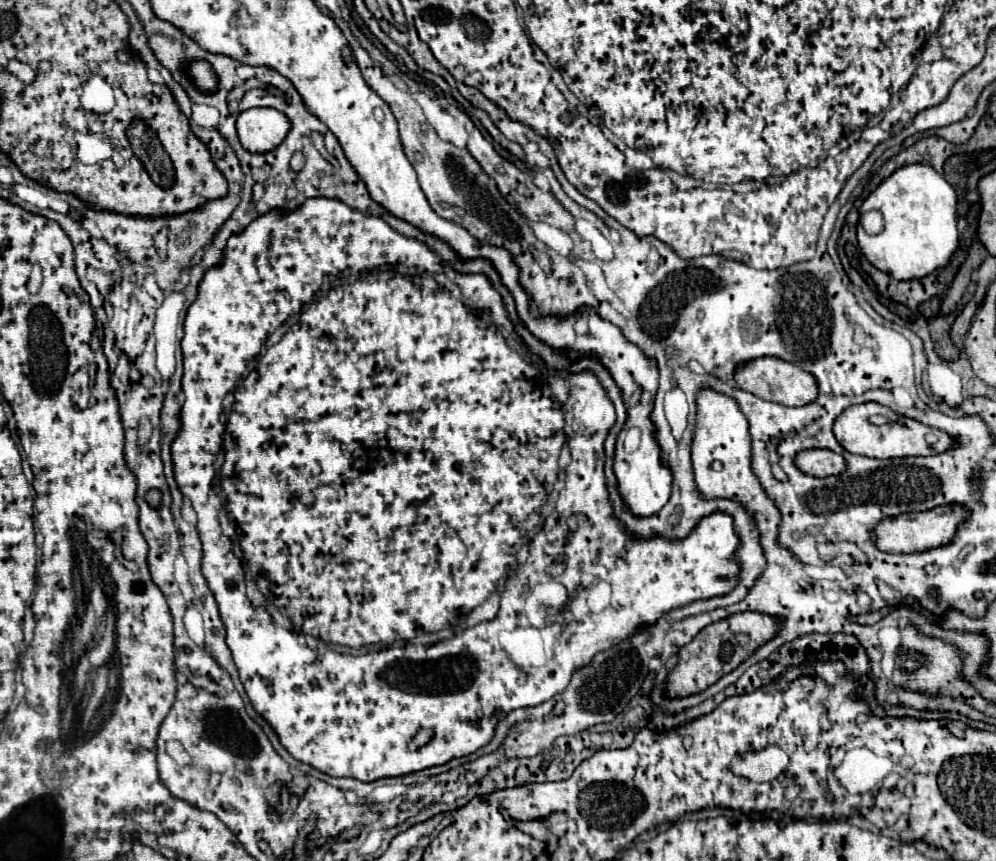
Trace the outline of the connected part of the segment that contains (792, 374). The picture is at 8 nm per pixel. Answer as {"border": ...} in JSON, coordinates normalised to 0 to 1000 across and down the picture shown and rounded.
{"border":[[[767,413],[767,416],[759,416],[743,423],[737,432],[737,448],[749,455],[755,455],[761,462],[781,467],[787,472],[807,472],[815,467],[821,458],[821,446],[813,432],[809,432],[807,427],[795,420],[789,420],[785,416],[775,416],[775,413]]]}

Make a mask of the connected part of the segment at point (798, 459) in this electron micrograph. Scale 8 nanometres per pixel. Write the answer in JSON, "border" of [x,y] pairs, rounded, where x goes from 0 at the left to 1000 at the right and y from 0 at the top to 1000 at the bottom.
{"border":[[[815,520],[815,523],[803,523],[797,530],[797,541],[811,553],[829,555],[835,551],[843,551],[847,546],[847,532],[835,523]]]}

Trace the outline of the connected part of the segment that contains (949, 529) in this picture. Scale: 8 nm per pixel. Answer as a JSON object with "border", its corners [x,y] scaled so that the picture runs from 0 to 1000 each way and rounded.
{"border":[[[964,585],[940,588],[930,595],[908,595],[898,602],[890,602],[880,609],[876,623],[880,627],[880,636],[886,641],[926,641],[932,636],[948,634],[960,620],[960,613],[966,604],[970,604],[970,595]]]}

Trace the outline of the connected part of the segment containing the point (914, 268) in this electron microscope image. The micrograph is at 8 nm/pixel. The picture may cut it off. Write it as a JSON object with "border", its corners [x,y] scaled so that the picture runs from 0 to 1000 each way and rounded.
{"border":[[[912,190],[898,197],[863,239],[863,246],[871,244],[886,246],[888,267],[882,274],[871,274],[861,265],[861,286],[876,309],[892,316],[900,325],[928,323],[950,309],[962,286],[960,223],[932,190]]]}

